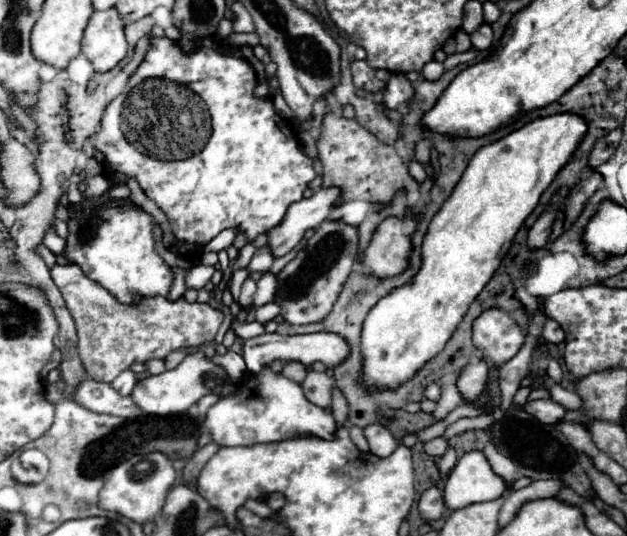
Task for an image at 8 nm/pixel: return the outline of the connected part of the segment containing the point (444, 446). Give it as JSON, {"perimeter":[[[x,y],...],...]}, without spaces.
{"perimeter":[[[438,437],[438,439],[432,439],[432,441],[424,443],[424,449],[432,457],[442,457],[448,451],[448,441],[442,439],[442,437]]]}

